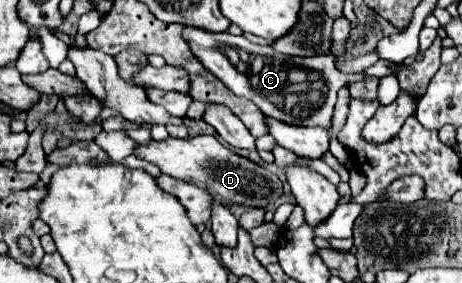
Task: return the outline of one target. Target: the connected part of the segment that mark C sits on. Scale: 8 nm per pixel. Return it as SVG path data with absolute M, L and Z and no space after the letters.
M185 27L183 37L187 39L195 57L219 77L235 95L253 101L267 117L299 127L331 127L331 117L337 101L337 91L343 85L359 81L357 75L343 75L335 67L333 55L317 57L293 57L277 53L271 47L255 45L245 37L231 33L209 33L205 29Z

